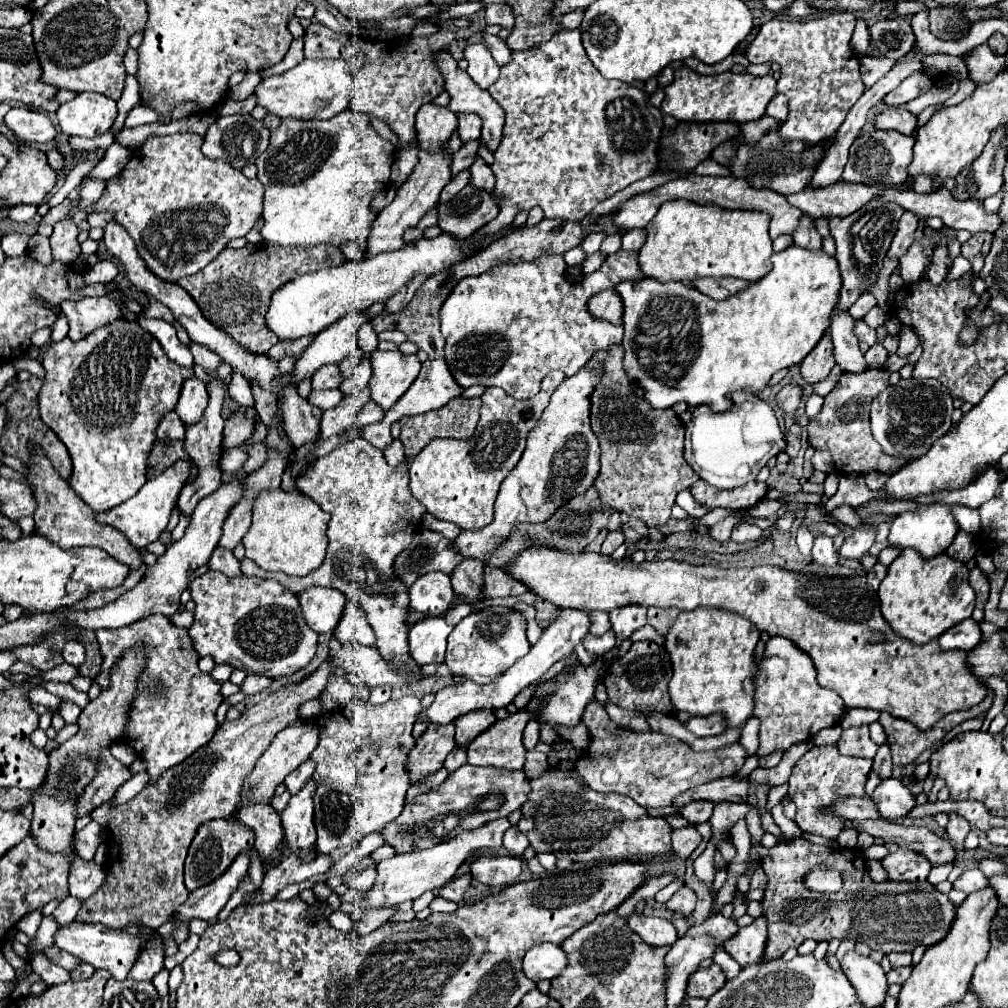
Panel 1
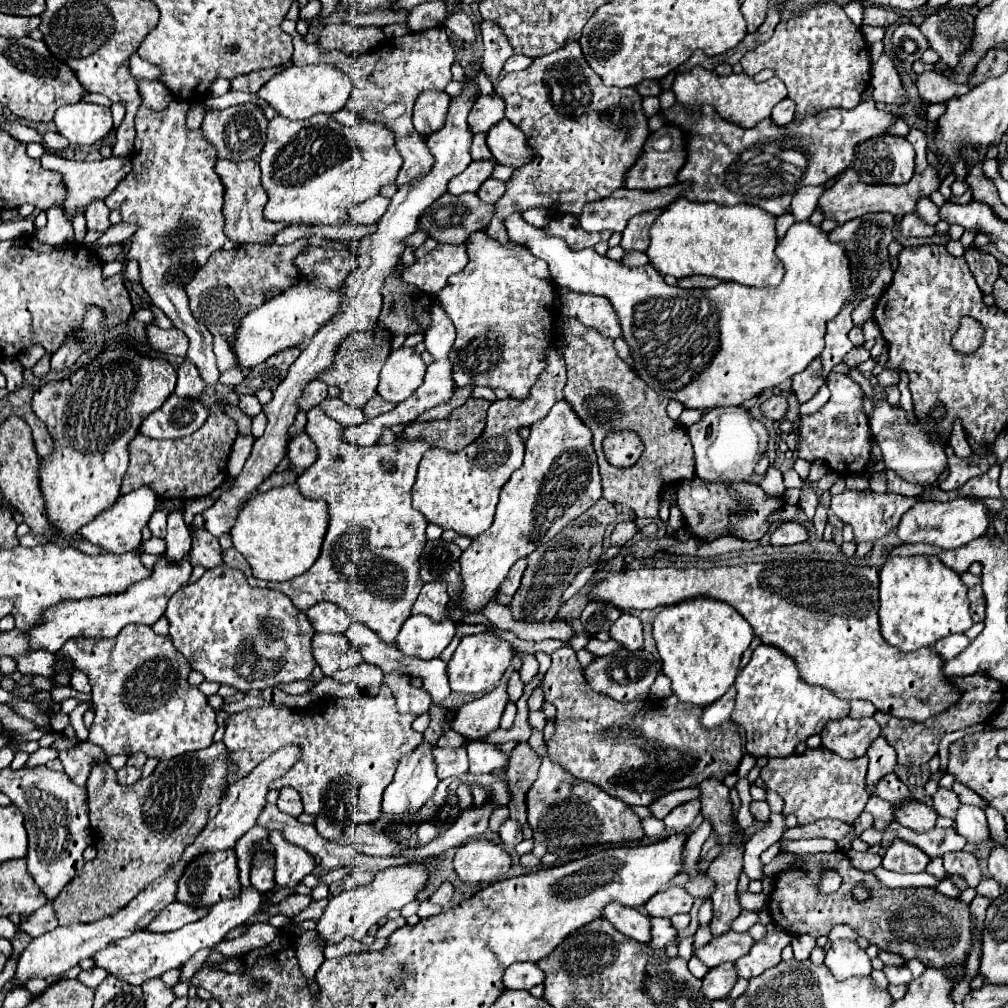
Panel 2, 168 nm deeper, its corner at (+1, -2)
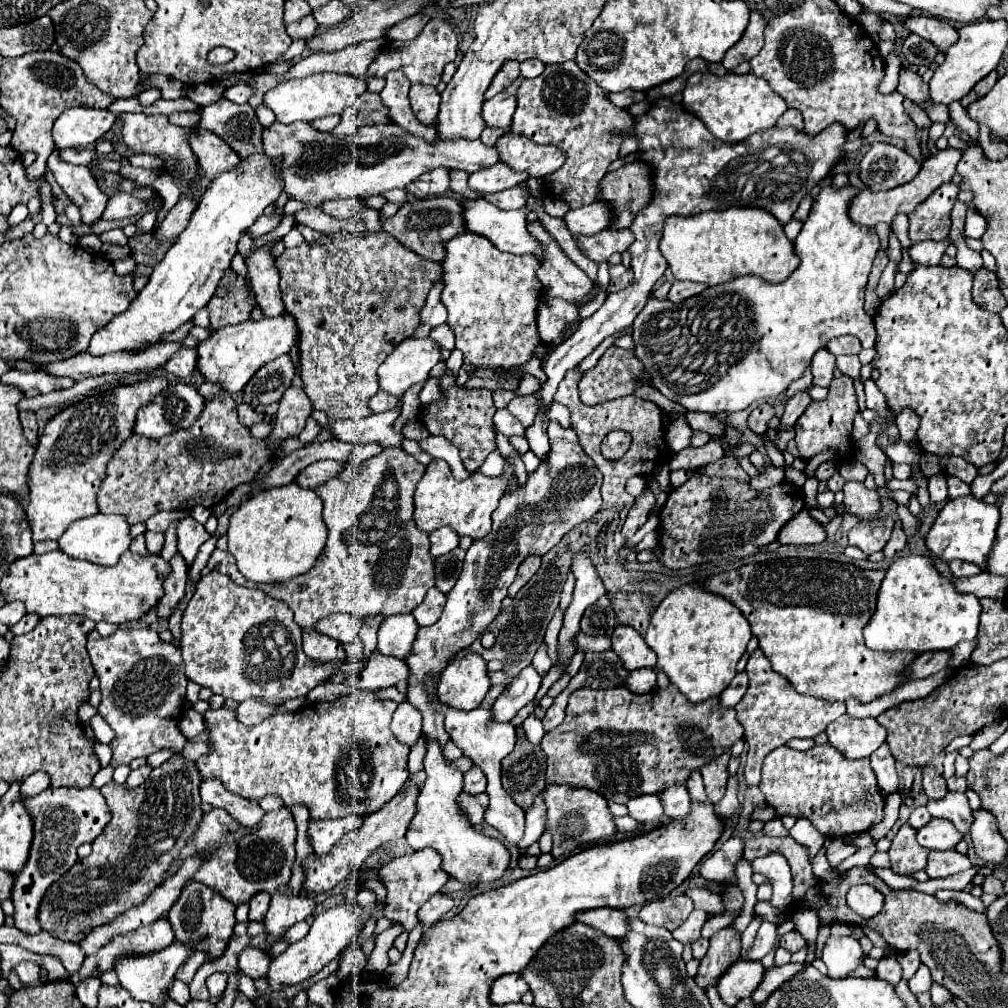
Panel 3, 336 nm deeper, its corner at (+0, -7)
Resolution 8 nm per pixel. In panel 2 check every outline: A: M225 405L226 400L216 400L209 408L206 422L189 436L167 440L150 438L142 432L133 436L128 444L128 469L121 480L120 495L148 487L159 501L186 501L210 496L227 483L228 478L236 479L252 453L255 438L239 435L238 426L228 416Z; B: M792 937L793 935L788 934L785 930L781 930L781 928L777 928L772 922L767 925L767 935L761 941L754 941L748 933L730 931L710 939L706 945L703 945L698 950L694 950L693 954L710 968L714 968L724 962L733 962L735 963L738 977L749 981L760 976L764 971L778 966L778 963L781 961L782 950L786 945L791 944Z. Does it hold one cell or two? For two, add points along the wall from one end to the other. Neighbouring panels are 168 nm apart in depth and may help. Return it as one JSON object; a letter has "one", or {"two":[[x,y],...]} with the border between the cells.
{"A":{"two":[[238,434],[231,446],[226,463],[229,477]]},"B":{"two":[[754,941],[750,950],[735,963]]}}

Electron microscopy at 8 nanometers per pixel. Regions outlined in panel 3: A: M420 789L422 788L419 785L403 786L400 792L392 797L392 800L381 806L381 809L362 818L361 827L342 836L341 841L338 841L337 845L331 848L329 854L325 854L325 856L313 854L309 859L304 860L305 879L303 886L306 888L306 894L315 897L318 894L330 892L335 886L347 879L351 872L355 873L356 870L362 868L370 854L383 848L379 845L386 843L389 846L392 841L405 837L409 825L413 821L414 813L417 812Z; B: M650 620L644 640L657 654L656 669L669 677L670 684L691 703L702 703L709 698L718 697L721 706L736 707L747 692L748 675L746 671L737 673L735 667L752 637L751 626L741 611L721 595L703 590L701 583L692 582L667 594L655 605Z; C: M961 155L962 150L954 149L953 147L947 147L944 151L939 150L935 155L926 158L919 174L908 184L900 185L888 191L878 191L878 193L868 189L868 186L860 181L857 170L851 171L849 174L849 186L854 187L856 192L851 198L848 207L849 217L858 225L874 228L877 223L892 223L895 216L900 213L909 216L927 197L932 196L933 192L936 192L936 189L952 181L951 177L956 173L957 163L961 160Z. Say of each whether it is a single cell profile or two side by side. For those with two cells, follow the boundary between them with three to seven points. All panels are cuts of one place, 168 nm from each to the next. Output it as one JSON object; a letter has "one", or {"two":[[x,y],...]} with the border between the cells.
{"A":"one","B":{"two":[[737,673],[728,685],[718,696]]},"C":"one"}

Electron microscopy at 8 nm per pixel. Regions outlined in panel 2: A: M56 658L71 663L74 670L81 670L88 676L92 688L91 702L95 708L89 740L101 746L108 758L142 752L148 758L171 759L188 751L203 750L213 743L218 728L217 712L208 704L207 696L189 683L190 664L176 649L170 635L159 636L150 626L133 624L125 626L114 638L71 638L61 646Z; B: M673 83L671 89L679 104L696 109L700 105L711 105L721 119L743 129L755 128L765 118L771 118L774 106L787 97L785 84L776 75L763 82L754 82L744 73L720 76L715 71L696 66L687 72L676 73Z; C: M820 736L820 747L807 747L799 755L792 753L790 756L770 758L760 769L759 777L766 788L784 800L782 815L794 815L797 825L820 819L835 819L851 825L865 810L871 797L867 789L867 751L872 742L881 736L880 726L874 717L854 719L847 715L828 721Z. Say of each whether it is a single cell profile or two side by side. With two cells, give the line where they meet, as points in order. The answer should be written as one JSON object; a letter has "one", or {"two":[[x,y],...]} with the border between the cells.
{"A":"one","B":"one","C":{"two":[[822,745],[846,759],[866,755]]}}

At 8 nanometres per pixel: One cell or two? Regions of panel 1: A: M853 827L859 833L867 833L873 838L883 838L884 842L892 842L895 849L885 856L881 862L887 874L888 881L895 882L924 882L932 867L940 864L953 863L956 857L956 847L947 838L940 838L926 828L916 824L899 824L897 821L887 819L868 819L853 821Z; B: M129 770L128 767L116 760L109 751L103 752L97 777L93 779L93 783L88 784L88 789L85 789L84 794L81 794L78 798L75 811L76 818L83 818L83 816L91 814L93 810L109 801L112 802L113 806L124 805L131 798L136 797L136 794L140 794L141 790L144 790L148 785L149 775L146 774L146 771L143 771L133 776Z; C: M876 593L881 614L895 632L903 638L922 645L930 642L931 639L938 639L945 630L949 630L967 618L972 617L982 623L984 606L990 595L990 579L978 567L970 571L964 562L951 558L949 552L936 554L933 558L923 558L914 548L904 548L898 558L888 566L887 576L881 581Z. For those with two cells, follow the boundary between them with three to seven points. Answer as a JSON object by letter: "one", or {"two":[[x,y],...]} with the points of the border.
{"A":{"two":[[895,848],[901,847],[920,853],[929,862],[931,867]]},"B":{"two":[[132,775],[117,788],[111,800]]},"C":{"two":[[970,571],[968,573],[968,581],[975,593],[975,605],[972,616]]}}

